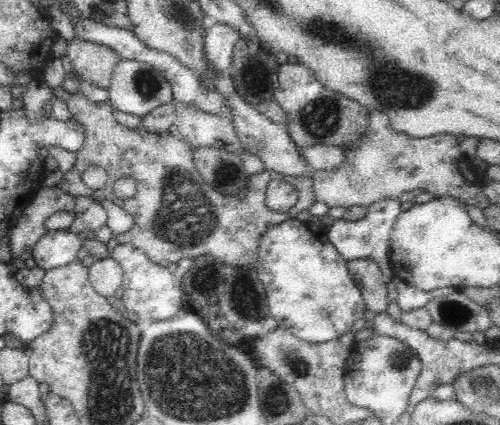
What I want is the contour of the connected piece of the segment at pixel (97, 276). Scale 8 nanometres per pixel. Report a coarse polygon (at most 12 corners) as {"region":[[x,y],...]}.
{"region":[[111,257],[88,268],[96,292],[118,295],[123,282],[120,263]]}

